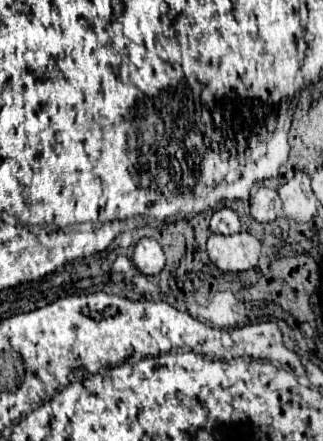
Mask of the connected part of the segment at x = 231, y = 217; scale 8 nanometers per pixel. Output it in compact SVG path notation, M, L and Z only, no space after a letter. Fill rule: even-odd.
M222 208L222 210L214 212L210 230L216 234L236 234L236 232L240 232L240 218L234 210Z

